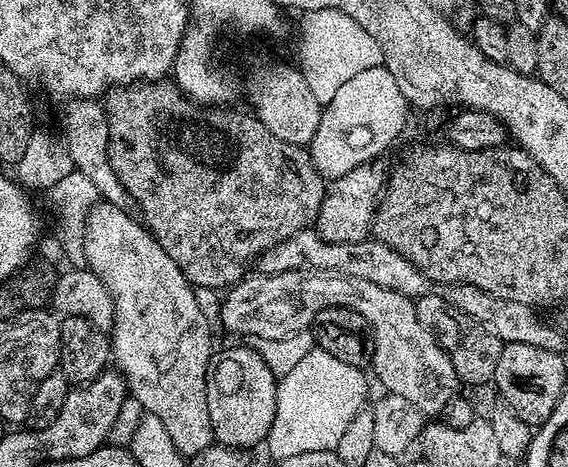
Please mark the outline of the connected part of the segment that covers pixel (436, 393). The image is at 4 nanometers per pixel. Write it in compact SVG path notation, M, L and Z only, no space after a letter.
M294 270L293 272L277 272L276 274L252 273L244 276L222 295L223 303L219 306L219 318L223 326L231 334L244 334L247 338L264 338L267 342L279 342L290 334L299 334L310 327L321 311L330 306L349 308L367 321L371 332L371 361L375 366L375 374L386 393L397 393L405 396L410 403L424 416L442 415L452 399L460 393L461 383L455 374L451 357L443 349L440 339L415 315L415 303L401 292L393 292L389 288L381 288L381 284L373 284L370 280L359 280L357 276L333 274L329 270Z

